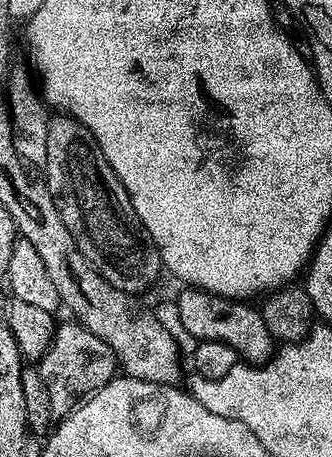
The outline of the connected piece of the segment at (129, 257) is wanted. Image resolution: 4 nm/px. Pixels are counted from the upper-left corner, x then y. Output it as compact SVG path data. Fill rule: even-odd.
M65 114L51 119L44 171L46 189L80 254L116 290L133 297L148 291L164 272L158 247L138 220L129 194L108 166L96 138L79 120Z

